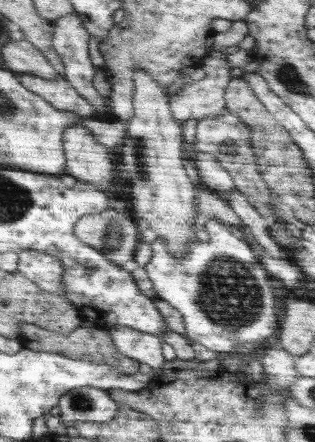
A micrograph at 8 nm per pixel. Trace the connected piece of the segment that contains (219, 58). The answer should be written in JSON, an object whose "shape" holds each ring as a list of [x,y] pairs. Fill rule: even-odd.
{"shape":[[[239,22],[234,24],[233,30],[229,29],[226,32],[217,34],[217,44],[214,45],[214,50],[209,52],[209,56],[206,56],[204,62],[201,64],[201,68],[206,72],[204,79],[184,86],[179,93],[174,93],[174,96],[170,99],[172,116],[176,122],[190,119],[199,121],[201,118],[218,116],[228,112],[228,110],[225,109],[225,88],[232,78],[230,76],[232,68],[228,65],[228,61],[226,61],[227,54],[223,53],[221,50],[238,45],[244,37],[244,32],[245,25],[243,22]]]}

